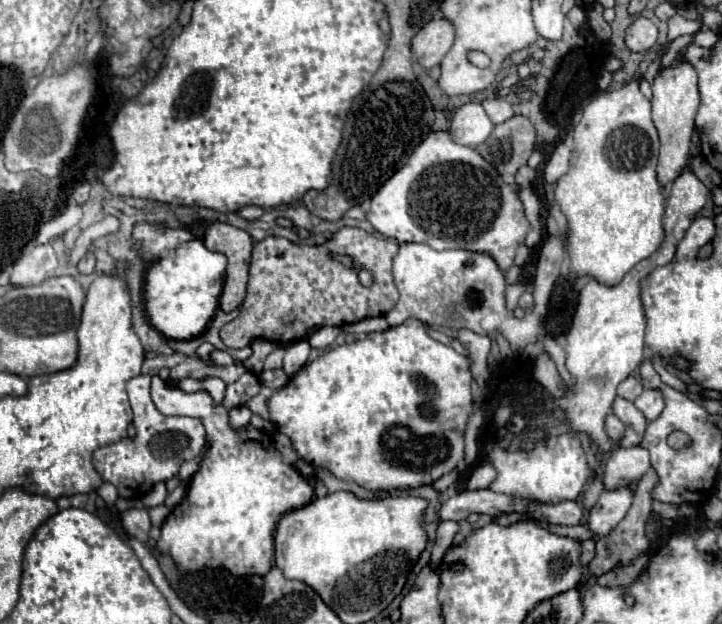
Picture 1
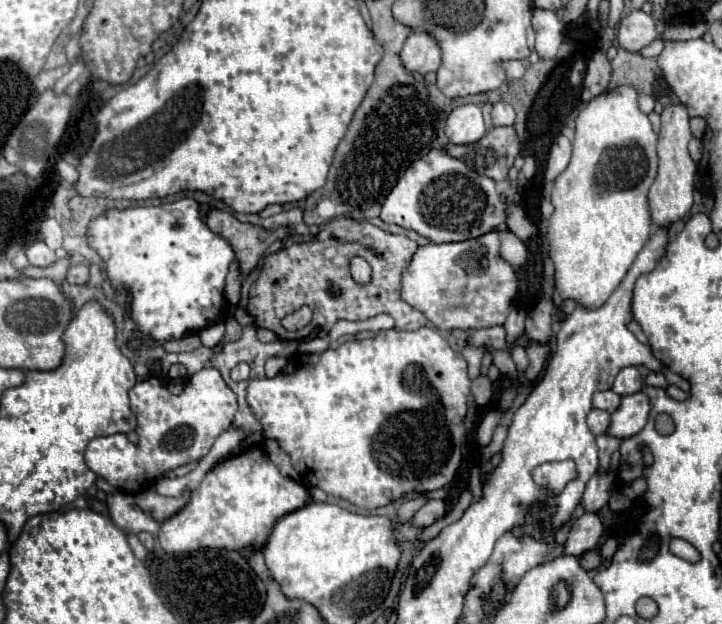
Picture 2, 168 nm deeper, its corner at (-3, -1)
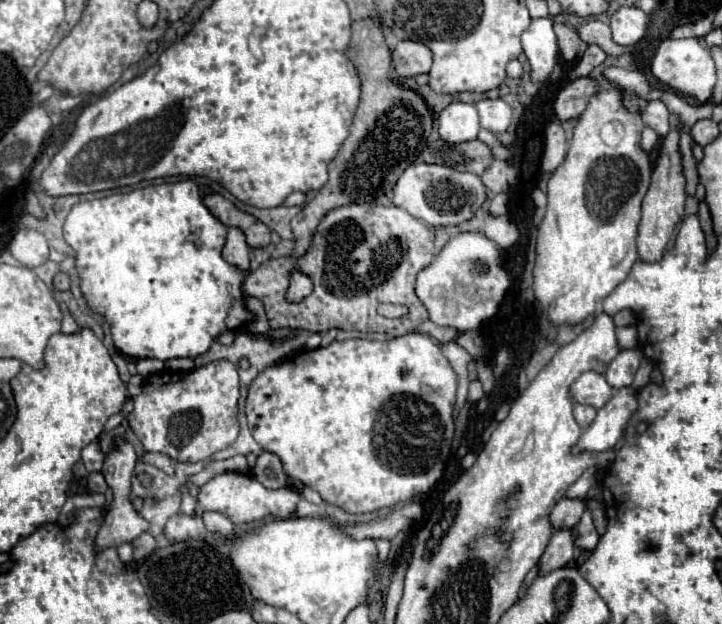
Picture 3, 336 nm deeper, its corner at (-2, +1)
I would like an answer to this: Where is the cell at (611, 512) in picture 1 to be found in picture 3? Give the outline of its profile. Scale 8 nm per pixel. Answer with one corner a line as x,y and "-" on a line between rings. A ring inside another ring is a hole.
554,531
540,561
538,561
538,575
546,575
554,569
564,567
574,555
574,537
572,531

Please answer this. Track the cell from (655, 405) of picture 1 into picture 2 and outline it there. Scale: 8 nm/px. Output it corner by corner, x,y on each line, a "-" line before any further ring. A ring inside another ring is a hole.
643,391
623,397
619,409
611,413
611,427
607,433
621,439
637,435
645,427
649,411
651,411
651,401

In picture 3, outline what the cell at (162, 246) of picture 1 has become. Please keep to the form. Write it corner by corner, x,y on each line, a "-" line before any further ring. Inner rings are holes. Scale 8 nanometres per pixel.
192,179
76,203
70,209
62,231
66,243
76,251
76,271
82,295
88,307
106,319
114,343
120,343
116,349
124,355
160,361
198,357
210,349
220,333
234,331
252,319
242,295
242,283
248,277
248,271
222,259
226,225
204,207
199,188

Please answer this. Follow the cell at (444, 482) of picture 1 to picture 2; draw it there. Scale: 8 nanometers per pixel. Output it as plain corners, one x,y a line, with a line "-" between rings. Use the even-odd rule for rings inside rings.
421,495
421,497
413,499
413,501
403,503
403,505
399,507
399,521
401,521
401,523
409,521
409,519
413,517
413,513
415,513
415,511
419,511
419,509
425,505
425,501
427,501
427,499
429,499
427,495

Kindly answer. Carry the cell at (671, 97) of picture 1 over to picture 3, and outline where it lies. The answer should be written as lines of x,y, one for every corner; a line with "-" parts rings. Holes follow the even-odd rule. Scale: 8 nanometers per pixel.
672,129
662,143
660,159
656,163
656,169
652,173
652,183
650,189
642,201
642,219
638,223
638,235
636,235
636,245
638,245
638,255
642,261
656,263
662,259
662,253
666,249
666,243
670,235
674,233
676,223
684,215
684,201
686,201
686,191
684,191
684,177
682,177
682,165
680,165
680,153
678,153
678,129

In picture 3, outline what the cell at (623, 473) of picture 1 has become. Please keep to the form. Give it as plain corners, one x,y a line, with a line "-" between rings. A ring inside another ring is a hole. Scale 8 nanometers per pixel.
560,499
554,509
550,511
550,525
558,531
558,529
572,529
580,515
584,513
584,501
582,499

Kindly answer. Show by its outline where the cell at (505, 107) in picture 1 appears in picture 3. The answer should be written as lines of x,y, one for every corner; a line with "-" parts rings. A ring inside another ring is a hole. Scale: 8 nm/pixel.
484,99
476,103
480,125
492,133
504,133
512,119
512,109
502,99

